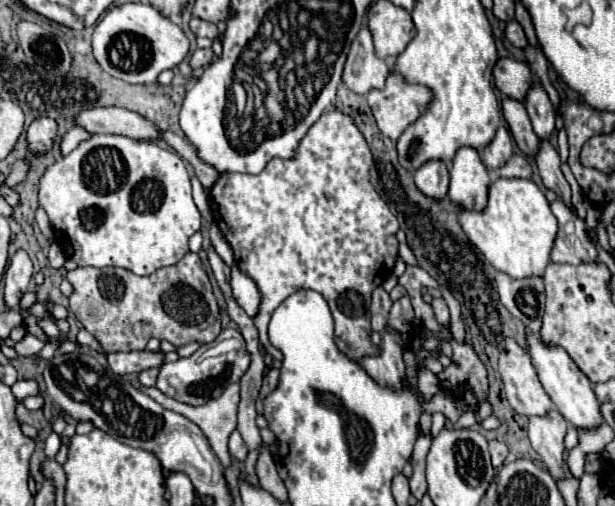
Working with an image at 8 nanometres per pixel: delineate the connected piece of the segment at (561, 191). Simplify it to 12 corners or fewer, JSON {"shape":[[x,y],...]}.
{"shape":[[548,141],[536,155],[546,189],[572,207],[570,183],[560,171],[558,151]]}

